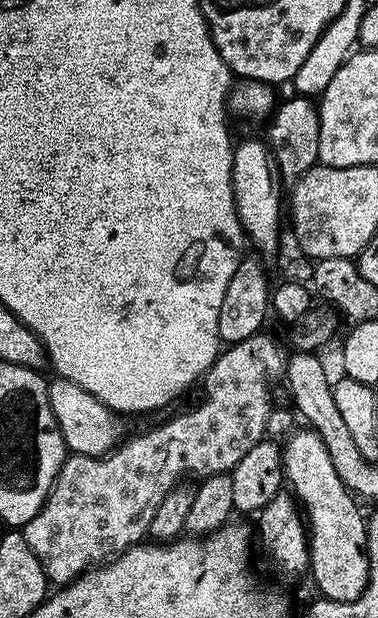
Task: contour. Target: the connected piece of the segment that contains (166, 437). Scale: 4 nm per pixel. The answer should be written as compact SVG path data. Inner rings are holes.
M257 334L246 338L237 344L227 345L216 357L212 367L204 373L202 377L202 385L204 384L204 397L197 402L193 408L188 408L185 412L180 412L177 416L172 416L169 420L161 422L157 428L148 428L145 432L140 432L137 436L129 435L113 448L113 450L104 456L86 457L69 455L65 459L62 470L58 474L58 478L52 487L52 493L44 500L44 506L38 510L38 514L34 514L34 518L30 518L30 522L24 525L22 531L26 542L30 546L30 550L34 550L34 554L38 558L38 562L42 562L42 570L48 575L49 581L53 585L63 586L81 576L83 572L89 568L97 567L125 552L128 548L135 548L148 536L148 527L152 525L154 518L154 510L158 510L158 506L162 502L162 498L166 498L166 494L171 488L175 488L181 483L183 472L193 472L196 478L205 476L217 476L219 472L231 473L233 466L238 462L242 462L242 454L246 454L246 450L250 450L250 446L254 446L259 440L265 439L268 428L268 415L272 412L272 404L268 401L268 376L276 375L277 378L283 377L284 365L286 363L286 352L283 352L270 337L265 334Z

